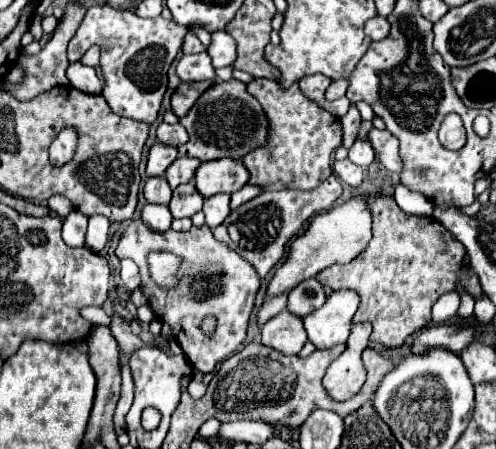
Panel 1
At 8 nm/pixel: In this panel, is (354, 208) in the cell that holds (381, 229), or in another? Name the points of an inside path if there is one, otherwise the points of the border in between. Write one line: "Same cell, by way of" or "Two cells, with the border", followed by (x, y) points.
Two cells, with the border (316, 277), (318, 272), (325, 270), (328, 266), (351, 262), (368, 246), (368, 242), (372, 239), (372, 219), (367, 200)

